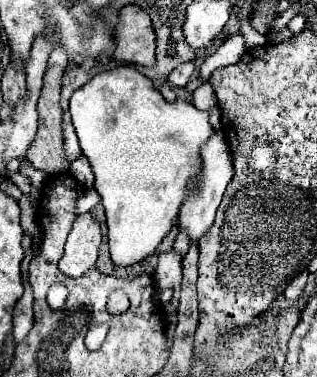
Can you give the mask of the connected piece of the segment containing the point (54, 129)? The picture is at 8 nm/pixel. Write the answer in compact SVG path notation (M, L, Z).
M50 67L44 75L44 87L38 99L38 133L32 141L30 155L26 155L36 169L48 175L56 175L66 161L62 149L62 109L58 105L62 73L64 71L58 67Z

